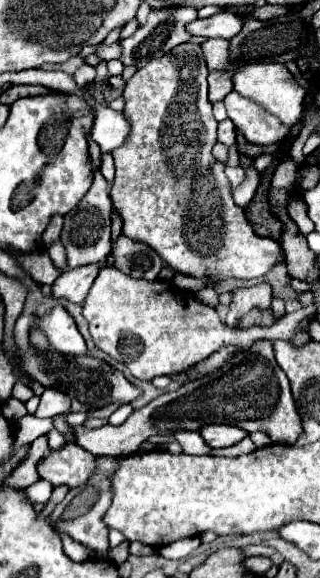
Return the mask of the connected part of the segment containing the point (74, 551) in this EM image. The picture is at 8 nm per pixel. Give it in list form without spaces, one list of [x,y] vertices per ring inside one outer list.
[[[62,533],[62,543],[64,543],[64,553],[70,559],[74,559],[74,561],[86,561],[86,559],[90,559],[90,549],[84,547],[82,543],[74,541],[70,535]]]

